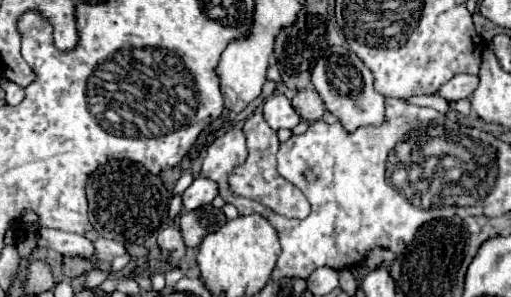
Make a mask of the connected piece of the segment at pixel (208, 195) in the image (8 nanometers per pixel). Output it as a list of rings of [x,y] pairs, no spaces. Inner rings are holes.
[[[198,177],[192,181],[192,185],[182,193],[182,207],[184,211],[194,211],[202,205],[212,203],[212,199],[218,195],[218,185],[210,179]]]

